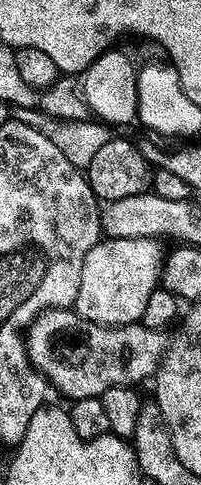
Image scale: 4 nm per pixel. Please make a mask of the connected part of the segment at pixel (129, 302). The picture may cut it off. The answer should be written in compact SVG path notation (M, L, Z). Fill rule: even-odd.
M151 237L102 238L83 258L83 274L79 274L79 294L75 311L84 320L102 326L120 326L135 324L140 321L143 310L147 307L147 298L159 287L161 270L167 257L166 249L161 249L162 241Z

